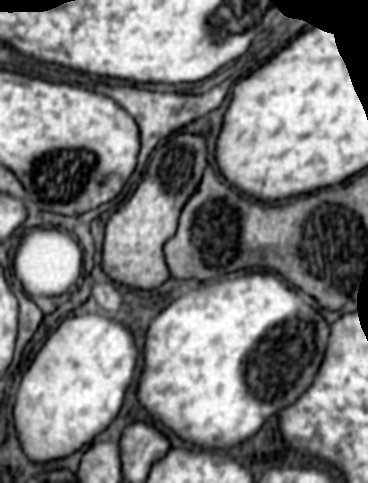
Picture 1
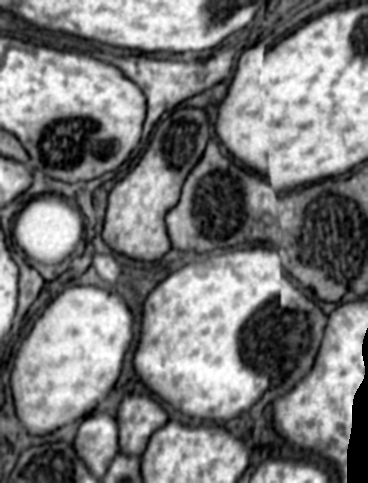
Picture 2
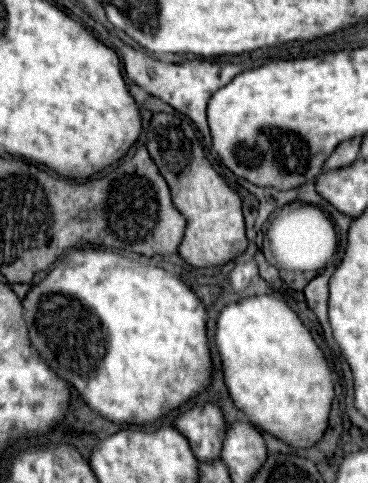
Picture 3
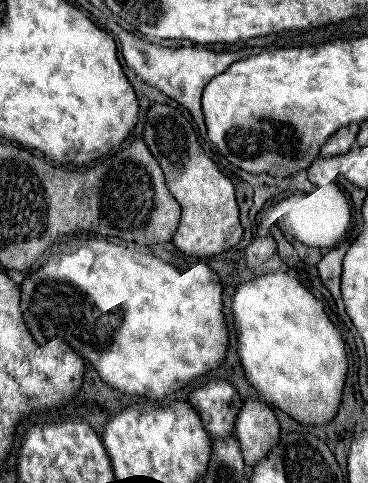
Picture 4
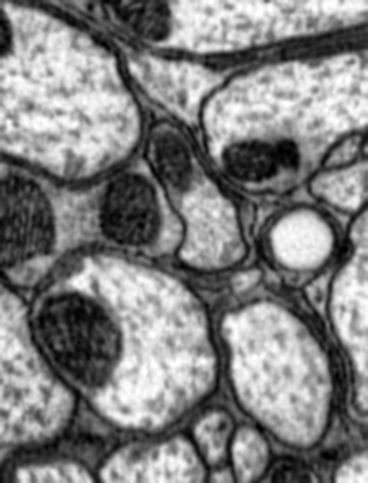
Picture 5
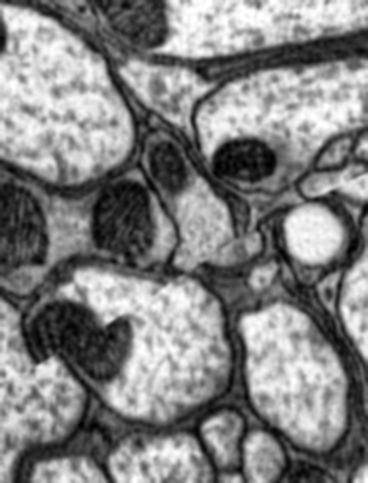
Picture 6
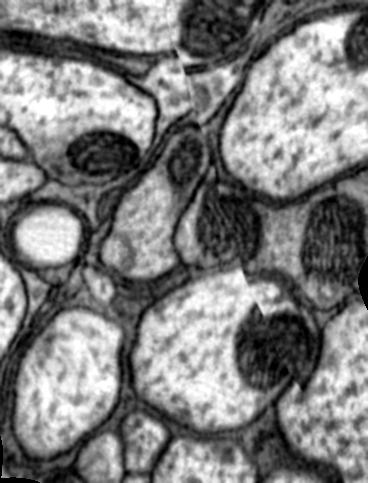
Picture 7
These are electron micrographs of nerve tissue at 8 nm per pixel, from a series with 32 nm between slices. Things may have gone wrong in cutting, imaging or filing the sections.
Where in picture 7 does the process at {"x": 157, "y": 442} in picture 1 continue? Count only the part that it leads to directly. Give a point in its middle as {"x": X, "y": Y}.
{"x": 146, "y": 436}

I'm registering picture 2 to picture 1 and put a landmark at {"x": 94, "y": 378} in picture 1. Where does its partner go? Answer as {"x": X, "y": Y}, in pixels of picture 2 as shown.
{"x": 94, "y": 346}

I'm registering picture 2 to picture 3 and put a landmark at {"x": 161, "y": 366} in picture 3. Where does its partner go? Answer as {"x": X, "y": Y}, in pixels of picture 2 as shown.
{"x": 181, "y": 363}

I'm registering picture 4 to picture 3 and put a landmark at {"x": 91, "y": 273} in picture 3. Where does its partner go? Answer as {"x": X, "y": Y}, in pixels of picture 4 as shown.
{"x": 84, "y": 259}

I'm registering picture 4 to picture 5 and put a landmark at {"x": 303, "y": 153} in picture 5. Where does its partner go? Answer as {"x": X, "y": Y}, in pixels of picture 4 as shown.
{"x": 300, "y": 138}

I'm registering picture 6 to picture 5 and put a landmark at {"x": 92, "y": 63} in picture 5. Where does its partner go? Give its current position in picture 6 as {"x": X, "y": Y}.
{"x": 83, "y": 66}

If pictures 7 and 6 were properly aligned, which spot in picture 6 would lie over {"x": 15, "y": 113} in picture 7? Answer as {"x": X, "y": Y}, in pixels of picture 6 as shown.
{"x": 333, "y": 120}

